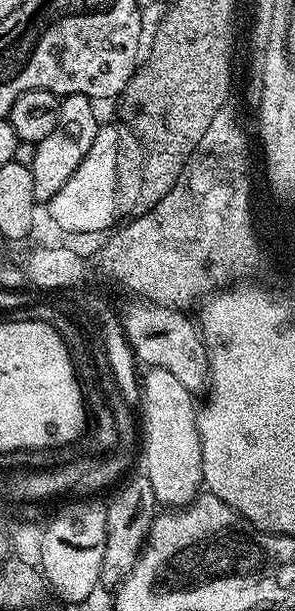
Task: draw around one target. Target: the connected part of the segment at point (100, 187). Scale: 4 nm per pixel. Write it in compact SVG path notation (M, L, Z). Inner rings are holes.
M105 123L103 127L101 127L100 133L94 138L94 146L90 146L86 158L82 158L82 166L78 166L78 170L70 178L70 182L66 182L66 186L62 186L62 190L58 190L58 194L54 194L54 198L47 201L46 208L48 208L48 216L62 231L105 231L104 233L107 233L109 229L113 227L111 224L116 220L116 159L118 159L119 156L120 132L114 125L107 125Z

